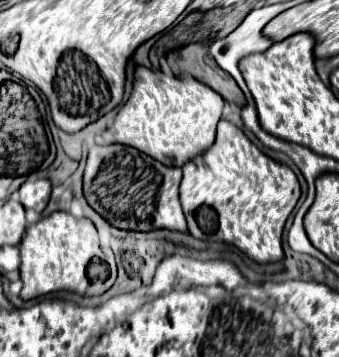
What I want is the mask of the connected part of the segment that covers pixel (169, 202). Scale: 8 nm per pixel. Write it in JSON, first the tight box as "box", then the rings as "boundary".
{"box":[83,144,187,230],"boundary":[[[123,144],[91,146],[87,160],[87,176],[83,176],[83,190],[87,202],[113,226],[123,230],[187,230],[187,222],[179,202],[181,168],[165,166],[155,158]]]}

